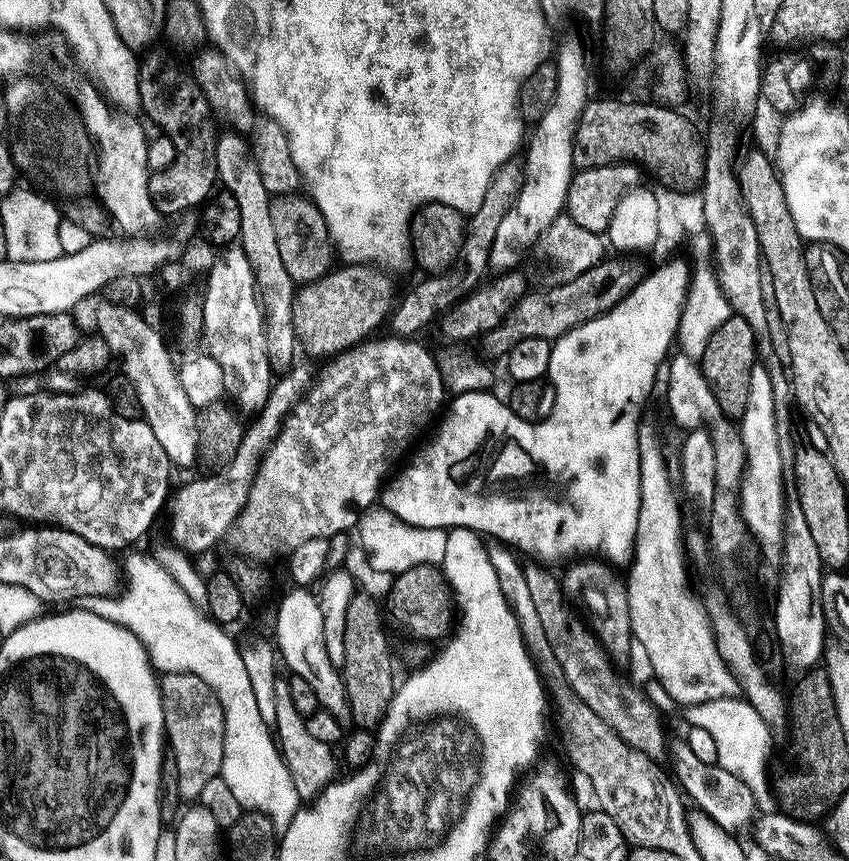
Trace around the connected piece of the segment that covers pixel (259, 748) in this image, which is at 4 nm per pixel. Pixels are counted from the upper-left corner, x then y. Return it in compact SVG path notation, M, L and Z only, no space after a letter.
M250 692L250 696L230 696L230 700L222 701L222 714L226 718L226 738L220 776L230 786L241 809L264 812L276 829L288 828L302 807L302 797L294 790L290 770L280 755L273 729L262 722L258 698L254 698L254 692Z

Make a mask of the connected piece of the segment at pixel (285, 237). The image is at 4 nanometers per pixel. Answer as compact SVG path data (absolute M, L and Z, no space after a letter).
M273 196L271 197L272 205L270 206L270 218L274 221L274 234L278 242L279 257L286 268L293 283L296 286L309 286L319 283L330 272L333 271L334 265L338 260L338 252L332 242L332 235L326 226L326 218L321 214L319 208L311 199L298 200L299 197L291 196Z

